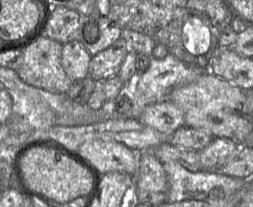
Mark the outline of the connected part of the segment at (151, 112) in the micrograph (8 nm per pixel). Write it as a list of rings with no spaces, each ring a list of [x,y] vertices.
[[[168,98],[147,106],[139,121],[165,134],[173,134],[184,125],[184,115],[180,108]]]

